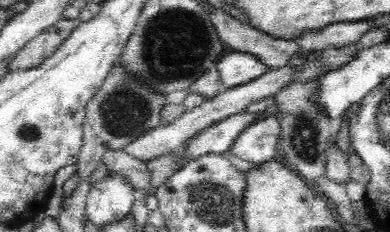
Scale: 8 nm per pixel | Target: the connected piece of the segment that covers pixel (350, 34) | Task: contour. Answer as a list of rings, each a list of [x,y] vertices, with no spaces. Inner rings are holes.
[[[352,21],[351,23],[334,23],[330,27],[324,27],[315,34],[304,34],[302,38],[296,40],[296,44],[304,52],[316,52],[324,47],[341,47],[351,45],[368,30],[372,29],[370,21]]]

